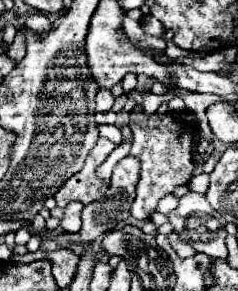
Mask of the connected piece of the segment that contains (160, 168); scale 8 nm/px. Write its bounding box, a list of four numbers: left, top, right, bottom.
[129,105,195,219]

